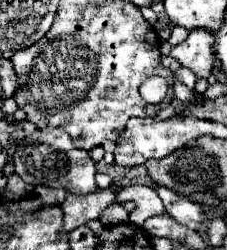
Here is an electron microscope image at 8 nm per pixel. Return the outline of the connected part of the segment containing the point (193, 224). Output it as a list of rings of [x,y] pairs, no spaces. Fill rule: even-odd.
[[[156,185],[154,191],[162,199],[166,213],[172,215],[180,225],[184,225],[188,229],[194,229],[194,231],[198,231],[202,227],[204,211],[202,211],[200,203],[194,203],[194,201],[186,199],[184,195],[178,195],[178,193],[162,187],[162,185]]]

